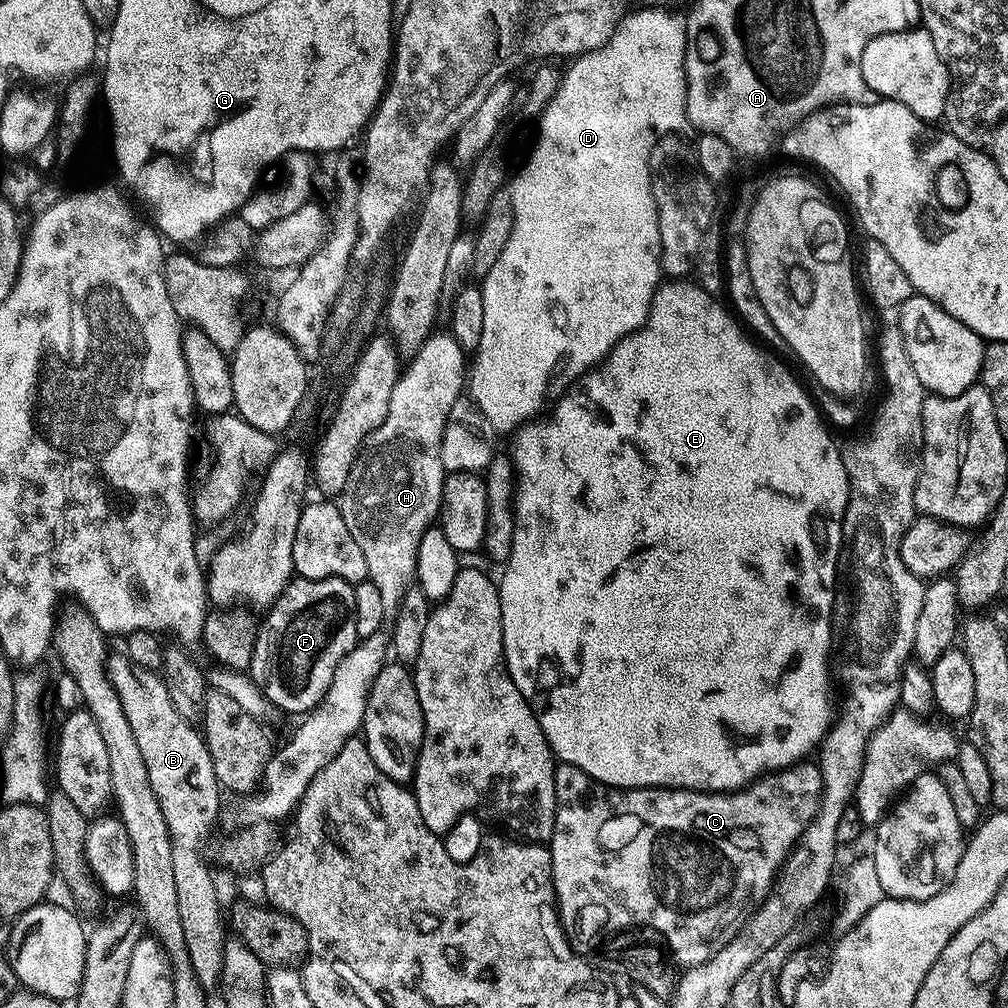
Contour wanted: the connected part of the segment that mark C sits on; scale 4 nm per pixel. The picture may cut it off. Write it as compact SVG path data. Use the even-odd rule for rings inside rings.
M797 762L791 768L769 772L759 780L752 781L748 787L738 788L734 792L691 792L689 788L611 788L590 778L585 772L578 770L578 766L557 763L554 774L556 821L550 841L552 885L555 887L557 911L561 923L576 945L577 951L582 954L587 953L587 944L594 943L597 938L632 926L649 924L652 929L658 930L664 936L667 949L679 965L691 966L708 960L724 942L733 939L738 931L737 926L747 920L754 909L768 897L776 873L780 871L780 865L788 859L789 852L796 847L796 841L800 839L809 822L816 817L824 787L819 763L808 763Z

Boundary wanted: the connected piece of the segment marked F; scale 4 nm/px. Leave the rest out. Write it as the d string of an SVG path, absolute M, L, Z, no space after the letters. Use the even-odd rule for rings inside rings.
M293 578L254 632L250 675L273 709L307 714L320 703L334 670L358 643L354 587L342 578Z

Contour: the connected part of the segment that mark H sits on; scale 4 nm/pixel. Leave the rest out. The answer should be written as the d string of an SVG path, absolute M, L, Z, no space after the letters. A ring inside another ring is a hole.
M433 334L418 349L415 356L407 361L401 371L394 390L390 394L390 410L386 410L386 418L378 430L374 430L364 441L359 456L350 470L350 478L344 491L338 497L340 513L346 526L353 536L354 542L362 549L366 558L368 579L378 586L382 597L385 617L396 615L405 592L409 591L410 583L416 575L416 559L419 543L423 534L433 527L440 515L440 499L444 485L445 471L442 466L442 434L446 426L446 418L453 415L452 407L460 396L460 388L466 384L466 364L464 368L465 349L458 346L452 335Z

